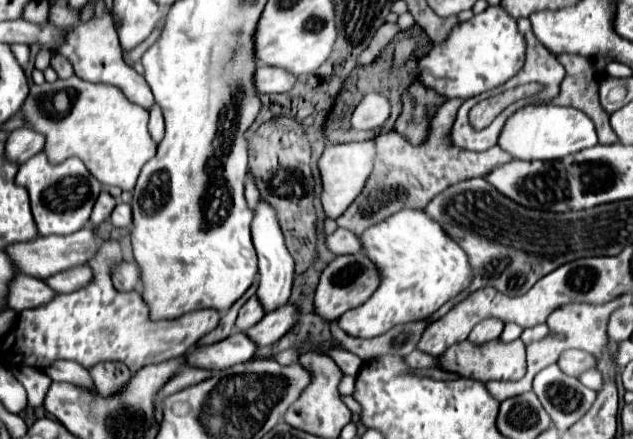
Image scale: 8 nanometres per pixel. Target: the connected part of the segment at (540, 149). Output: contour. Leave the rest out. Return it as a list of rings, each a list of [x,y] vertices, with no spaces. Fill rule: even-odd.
[[[527,105],[507,119],[499,135],[499,145],[515,159],[555,161],[565,155],[597,145],[597,131],[593,121],[579,109],[557,105]]]

